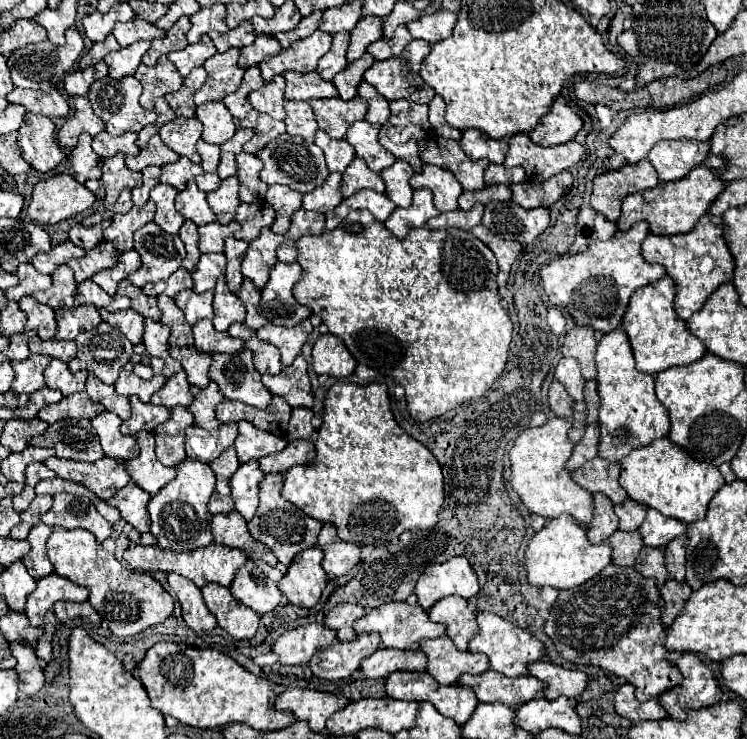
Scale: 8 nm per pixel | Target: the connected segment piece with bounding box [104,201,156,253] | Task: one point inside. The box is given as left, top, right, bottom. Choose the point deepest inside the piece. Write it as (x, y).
(120, 233)

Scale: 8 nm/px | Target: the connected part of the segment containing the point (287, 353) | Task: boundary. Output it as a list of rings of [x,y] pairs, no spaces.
[[[304,319],[302,323],[298,323],[296,327],[290,327],[290,329],[268,323],[262,329],[258,329],[256,333],[262,341],[270,341],[272,345],[276,345],[282,353],[282,367],[290,367],[292,361],[300,355],[300,349],[306,343],[308,335],[312,333],[312,323],[310,323],[310,319]]]

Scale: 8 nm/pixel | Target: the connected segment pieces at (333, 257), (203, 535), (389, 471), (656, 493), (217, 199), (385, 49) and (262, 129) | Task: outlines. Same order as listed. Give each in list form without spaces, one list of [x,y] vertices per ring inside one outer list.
[[[360,209],[360,211],[352,211],[334,231],[326,231],[316,237],[314,235],[300,237],[296,241],[296,249],[298,249],[298,263],[302,267],[302,279],[294,285],[296,301],[306,305],[312,313],[322,315],[322,321],[328,327],[328,331],[342,337],[348,351],[354,355],[358,363],[372,367],[380,371],[382,375],[390,375],[396,383],[400,383],[406,389],[408,411],[412,413],[416,421],[430,421],[452,409],[458,409],[466,401],[482,397],[492,387],[492,383],[502,375],[506,367],[506,359],[508,359],[508,345],[512,341],[512,321],[510,321],[508,311],[500,305],[500,295],[498,295],[498,285],[496,285],[496,273],[498,273],[496,257],[470,231],[462,231],[462,229],[432,231],[432,229],[420,227],[420,229],[410,229],[410,233],[400,241],[370,211]]]
[[[192,459],[182,461],[176,467],[178,475],[174,481],[164,485],[148,503],[148,513],[152,519],[150,533],[158,539],[158,545],[172,549],[172,551],[190,551],[198,547],[206,547],[212,543],[210,533],[210,511],[208,511],[208,499],[214,491],[214,471],[206,463],[198,463]]]
[[[338,381],[330,387],[324,401],[324,419],[316,439],[316,459],[310,465],[298,465],[286,473],[282,497],[306,515],[322,523],[332,523],[342,541],[362,547],[390,543],[408,529],[434,527],[444,503],[444,485],[436,457],[394,421],[386,383],[356,385]]]
[[[668,435],[652,441],[648,447],[634,449],[634,453],[626,455],[620,465],[622,473],[618,483],[626,489],[630,499],[654,507],[666,517],[680,519],[686,525],[704,519],[710,499],[724,485],[724,477],[714,465],[694,461],[694,457],[686,455],[684,449],[678,449]]]
[[[226,177],[222,179],[220,187],[208,195],[208,203],[214,209],[218,223],[234,221],[234,211],[240,205],[238,189],[238,177]]]
[[[400,25],[394,33],[392,39],[386,39],[382,37],[380,41],[368,45],[368,53],[374,57],[374,59],[392,59],[392,57],[400,57],[402,51],[406,49],[406,45],[412,41],[412,35],[408,33],[406,25]]]
[[[260,115],[258,117],[258,125],[254,129],[254,137],[244,145],[246,153],[258,153],[260,149],[266,147],[268,141],[272,141],[274,137],[286,133],[286,125],[284,121],[274,121],[270,115]]]

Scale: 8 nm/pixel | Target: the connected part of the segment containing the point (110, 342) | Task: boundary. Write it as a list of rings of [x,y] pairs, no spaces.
[[[100,323],[90,333],[82,333],[76,339],[76,345],[78,355],[74,357],[74,361],[68,363],[68,367],[72,371],[84,369],[88,373],[94,373],[108,385],[114,385],[120,369],[134,353],[128,337],[106,323]]]

